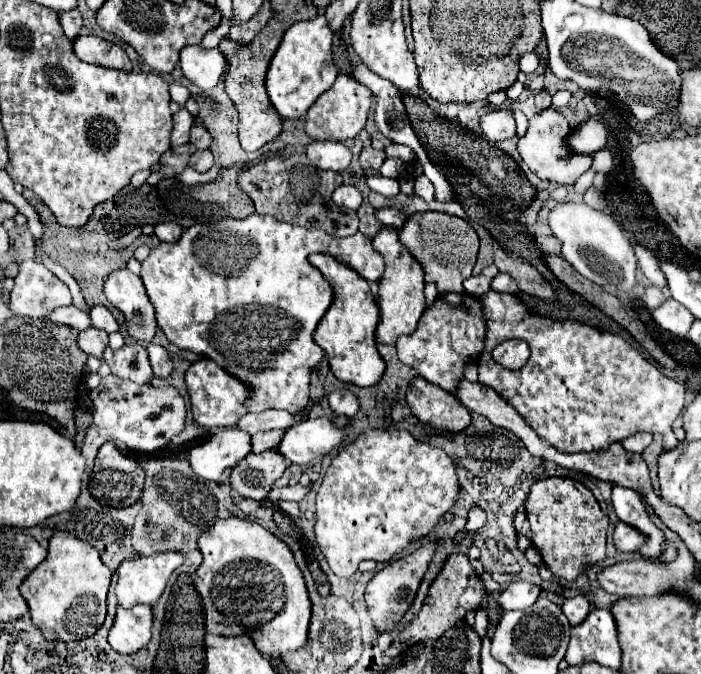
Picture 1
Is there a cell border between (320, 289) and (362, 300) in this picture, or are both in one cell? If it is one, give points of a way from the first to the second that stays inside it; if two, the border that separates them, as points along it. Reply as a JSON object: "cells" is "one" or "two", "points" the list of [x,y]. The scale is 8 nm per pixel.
{"cells":"two","points":[[322,318],[332,303],[333,290],[330,283],[322,276],[320,270],[310,264]]}

